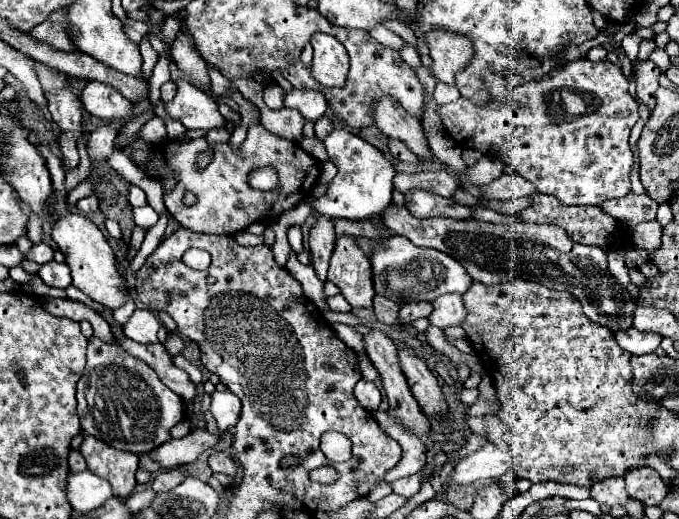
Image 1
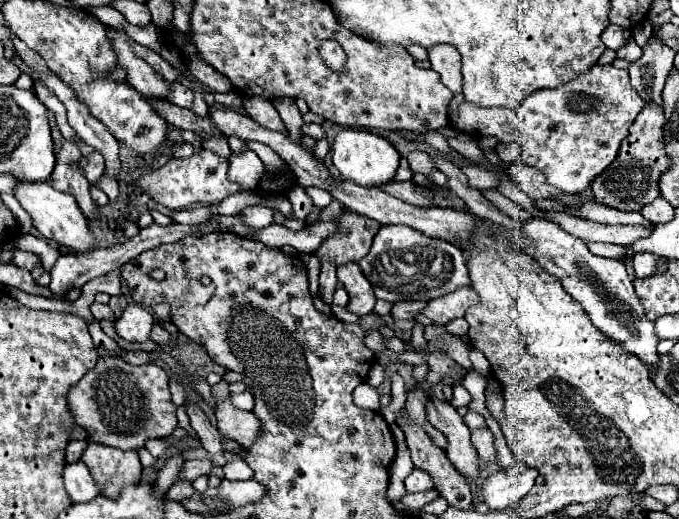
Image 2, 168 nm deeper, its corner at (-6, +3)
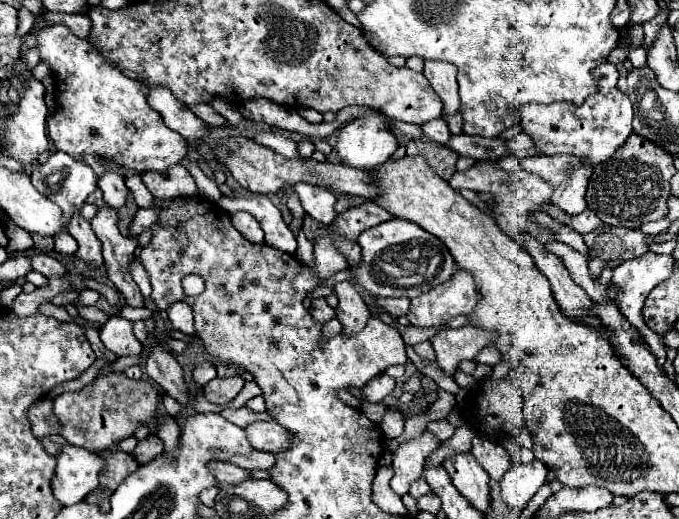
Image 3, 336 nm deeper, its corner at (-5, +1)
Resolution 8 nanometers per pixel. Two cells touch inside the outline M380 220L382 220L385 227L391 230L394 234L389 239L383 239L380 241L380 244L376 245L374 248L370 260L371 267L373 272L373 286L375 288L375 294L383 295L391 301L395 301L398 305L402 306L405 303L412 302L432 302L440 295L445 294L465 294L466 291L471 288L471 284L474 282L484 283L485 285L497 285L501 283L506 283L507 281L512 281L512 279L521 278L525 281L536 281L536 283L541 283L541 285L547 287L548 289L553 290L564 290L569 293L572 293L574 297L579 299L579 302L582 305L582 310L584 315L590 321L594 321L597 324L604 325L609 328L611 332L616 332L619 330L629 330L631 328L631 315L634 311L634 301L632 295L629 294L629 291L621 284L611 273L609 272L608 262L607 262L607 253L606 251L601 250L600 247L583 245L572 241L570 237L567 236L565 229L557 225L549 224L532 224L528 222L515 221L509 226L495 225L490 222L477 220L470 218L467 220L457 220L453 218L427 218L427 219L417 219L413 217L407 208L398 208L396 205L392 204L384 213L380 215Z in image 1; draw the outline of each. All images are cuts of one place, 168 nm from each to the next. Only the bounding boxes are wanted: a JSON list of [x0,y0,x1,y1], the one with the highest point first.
[[379,204,633,332],[371,234,474,306]]

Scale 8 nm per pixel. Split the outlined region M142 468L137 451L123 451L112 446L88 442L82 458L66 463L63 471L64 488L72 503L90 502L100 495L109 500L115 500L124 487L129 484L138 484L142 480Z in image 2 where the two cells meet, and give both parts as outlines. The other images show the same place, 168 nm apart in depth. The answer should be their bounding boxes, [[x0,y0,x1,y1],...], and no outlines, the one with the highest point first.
[[80,442,142,500],[63,459,100,503]]

